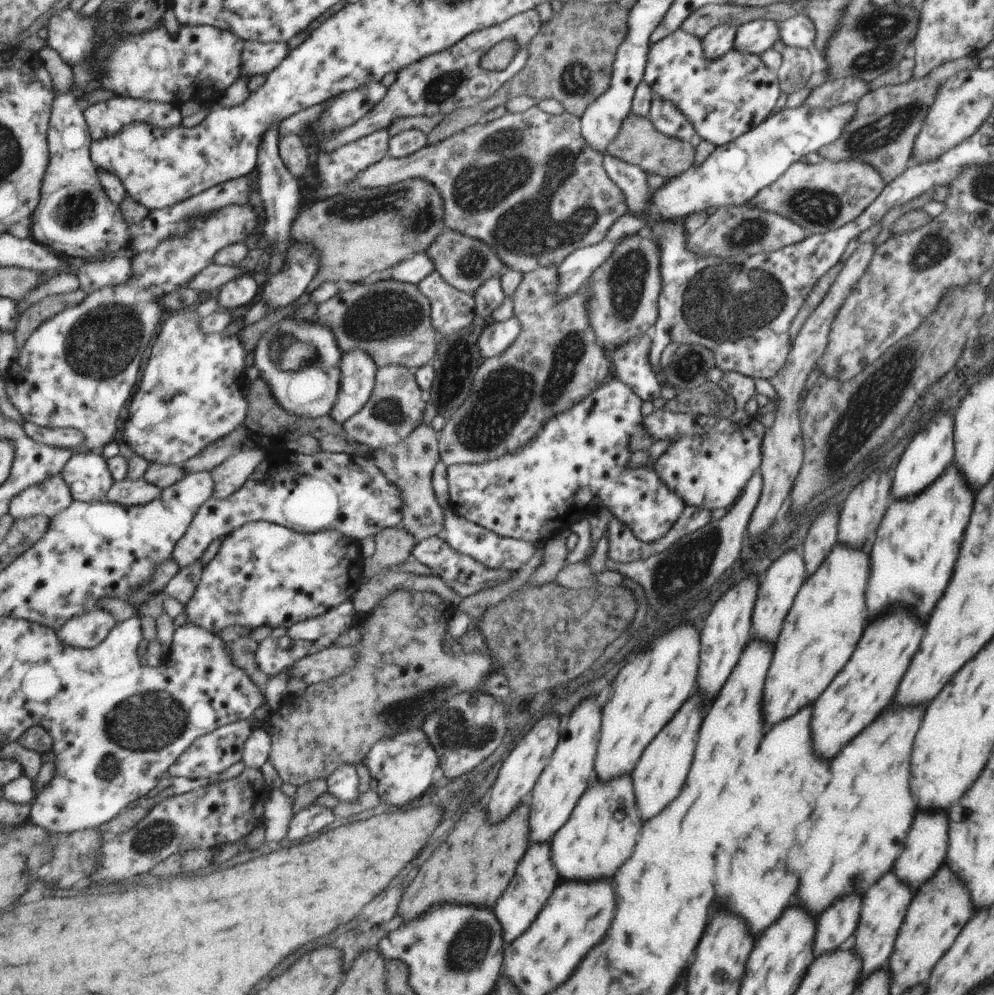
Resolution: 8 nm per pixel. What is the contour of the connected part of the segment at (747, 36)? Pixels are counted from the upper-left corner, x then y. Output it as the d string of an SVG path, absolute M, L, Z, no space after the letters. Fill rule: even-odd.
M754 20L745 23L736 32L734 47L739 52L760 55L772 50L780 39L780 24L772 20Z

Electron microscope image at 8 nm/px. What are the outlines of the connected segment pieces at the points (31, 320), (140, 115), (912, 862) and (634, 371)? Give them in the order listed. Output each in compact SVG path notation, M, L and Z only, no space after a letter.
M82 288L68 294L59 294L47 297L37 304L34 304L28 311L22 314L19 328L15 332L18 350L24 349L24 346L32 339L37 331L45 323L68 308L79 306L88 299L86 290Z
M118 96L117 98L108 100L108 102L96 105L91 104L86 110L86 114L95 142L105 140L108 136L114 136L114 134L118 134L118 132L123 132L124 128L136 122L148 122L148 124L156 126L157 130L164 128L164 130L168 131L170 131L170 128L176 128L176 126L180 126L180 124L184 122L184 116L182 116L182 110L179 106L171 103L136 99L133 97Z
M918 810L912 822L912 828L906 836L906 846L904 852L900 854L900 858L894 864L896 874L906 880L910 886L920 886L924 884L928 878L934 876L934 872L938 870L938 866L944 862L946 858L946 844L948 844L948 818L944 812L926 812L926 810Z
M644 332L644 335L628 340L624 346L620 346L616 350L604 350L604 352L608 352L608 360L612 360L615 377L630 386L642 401L652 402L660 398L662 387L660 387L650 363L650 350L652 350L652 338L648 338Z

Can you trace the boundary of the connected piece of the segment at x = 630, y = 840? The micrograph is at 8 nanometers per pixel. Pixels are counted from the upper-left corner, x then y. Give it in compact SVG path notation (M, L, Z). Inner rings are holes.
M620 776L616 780L602 782L598 780L584 792L580 799L580 808L576 808L576 816L572 816L572 824L551 840L551 858L555 864L559 878L566 880L600 880L612 878L616 870L630 858L636 838L640 832L640 818L636 824L636 810L634 808L634 788L631 776ZM616 810L622 812L622 820L616 820Z

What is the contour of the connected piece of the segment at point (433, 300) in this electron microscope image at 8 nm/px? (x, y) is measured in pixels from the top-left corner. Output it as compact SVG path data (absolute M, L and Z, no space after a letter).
M433 271L428 274L418 285L420 293L428 297L431 304L431 324L435 325L436 330L440 332L440 336L452 336L458 333L458 330L466 332L472 326L473 319L476 316L475 302L472 293L464 293L454 286L447 284L443 277Z

